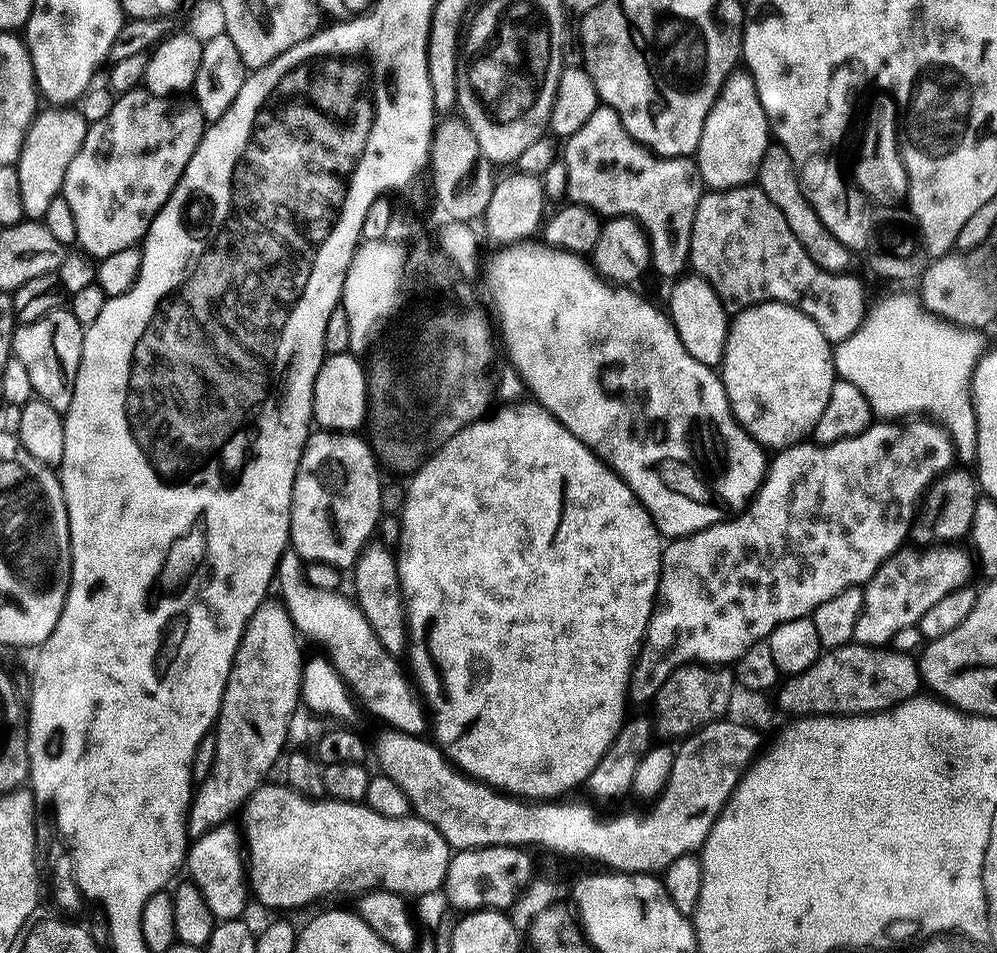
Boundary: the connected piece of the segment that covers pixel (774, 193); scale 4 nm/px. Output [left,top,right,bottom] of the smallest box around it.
[756,142,853,272]

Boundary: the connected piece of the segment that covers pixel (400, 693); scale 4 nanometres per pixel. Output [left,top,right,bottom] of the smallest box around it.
[274,546,430,736]

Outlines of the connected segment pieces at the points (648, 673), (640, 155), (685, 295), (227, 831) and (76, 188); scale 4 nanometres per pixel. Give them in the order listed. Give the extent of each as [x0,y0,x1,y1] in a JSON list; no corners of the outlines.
[[628,418,957,705],[562,106,702,278],[666,275,730,369],[186,822,250,921],[62,87,205,257]]

